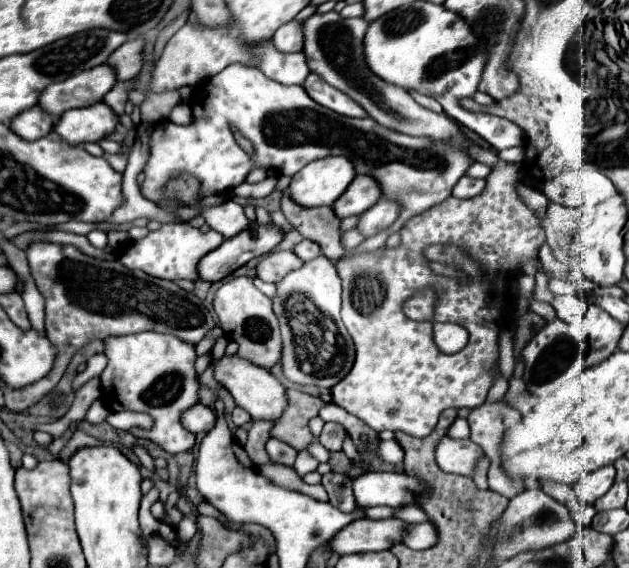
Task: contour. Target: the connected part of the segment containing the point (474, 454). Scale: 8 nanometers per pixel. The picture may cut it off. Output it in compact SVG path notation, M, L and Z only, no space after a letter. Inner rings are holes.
M443 437L437 447L439 467L443 471L459 473L459 475L467 475L467 477L473 477L481 455L483 455L483 449L479 449L479 445L475 445L471 439L455 441L455 439Z

